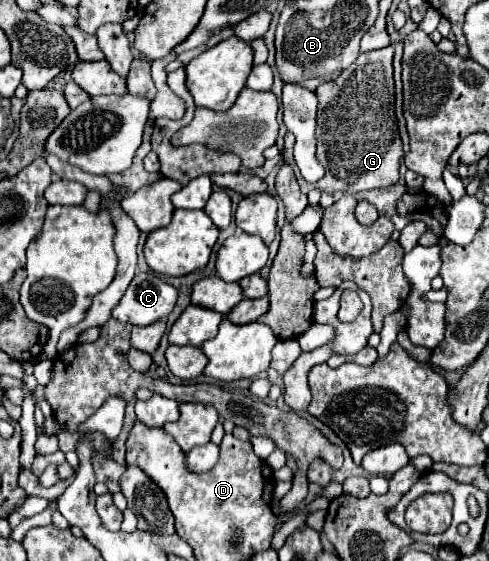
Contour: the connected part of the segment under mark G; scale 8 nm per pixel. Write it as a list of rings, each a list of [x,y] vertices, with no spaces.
[[[393,47],[361,53],[353,65],[349,65],[337,79],[321,85],[315,95],[319,99],[319,111],[317,111],[317,161],[325,167],[325,175],[317,183],[307,183],[301,173],[297,171],[295,177],[299,181],[301,193],[309,193],[313,189],[319,189],[321,193],[359,193],[365,189],[385,187],[391,183],[397,183],[399,179],[399,163],[403,157],[401,137],[397,131],[397,119],[395,119],[395,85],[393,85]]]

